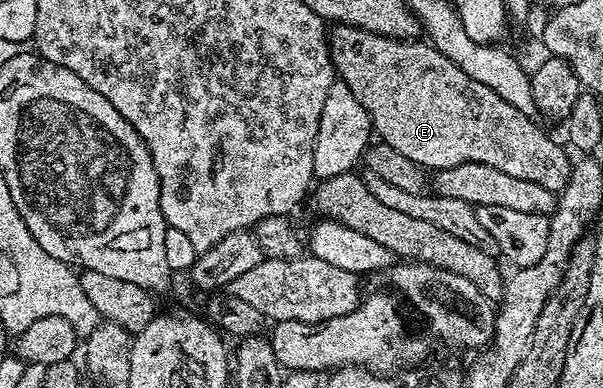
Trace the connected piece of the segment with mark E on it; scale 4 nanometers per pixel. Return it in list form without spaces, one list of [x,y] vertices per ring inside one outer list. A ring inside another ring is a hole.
[[[335,24],[329,30],[328,44],[330,46],[330,64],[334,68],[337,80],[345,85],[347,91],[358,100],[358,106],[366,112],[370,120],[370,128],[376,134],[377,140],[381,144],[392,147],[400,155],[407,157],[413,165],[419,166],[426,171],[428,169],[430,169],[429,171],[437,171],[439,169],[447,169],[448,167],[456,167],[460,163],[486,163],[488,167],[494,167],[496,171],[504,171],[504,175],[513,175],[516,179],[540,181],[543,185],[553,187],[558,191],[565,187],[566,178],[570,176],[572,161],[571,158],[568,159],[562,154],[561,147],[548,134],[544,133],[536,122],[530,121],[534,119],[531,119],[516,107],[504,103],[504,99],[500,99],[500,95],[496,95],[496,91],[484,87],[484,83],[476,83],[476,79],[464,75],[464,71],[460,71],[460,67],[456,67],[456,63],[452,63],[452,59],[440,55],[440,51],[436,51],[433,45],[423,43],[418,39],[381,37],[375,33],[366,33],[363,29],[357,29],[351,25],[339,24]]]

